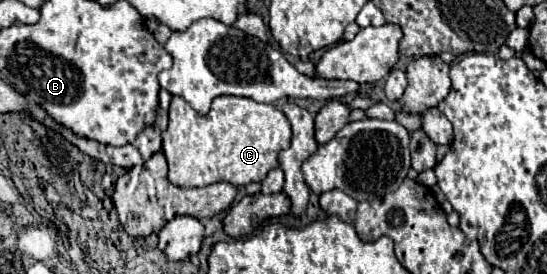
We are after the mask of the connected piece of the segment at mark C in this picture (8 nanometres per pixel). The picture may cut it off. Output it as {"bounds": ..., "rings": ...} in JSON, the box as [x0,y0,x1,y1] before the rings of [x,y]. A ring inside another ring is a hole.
{"bounds":[163,97,291,187],"rings":[[[173,97],[163,141],[169,181],[173,185],[205,187],[225,181],[235,187],[245,187],[249,183],[261,183],[267,173],[277,167],[277,153],[291,145],[291,125],[275,105],[245,97],[217,97],[203,117],[199,117],[183,97]]]}

